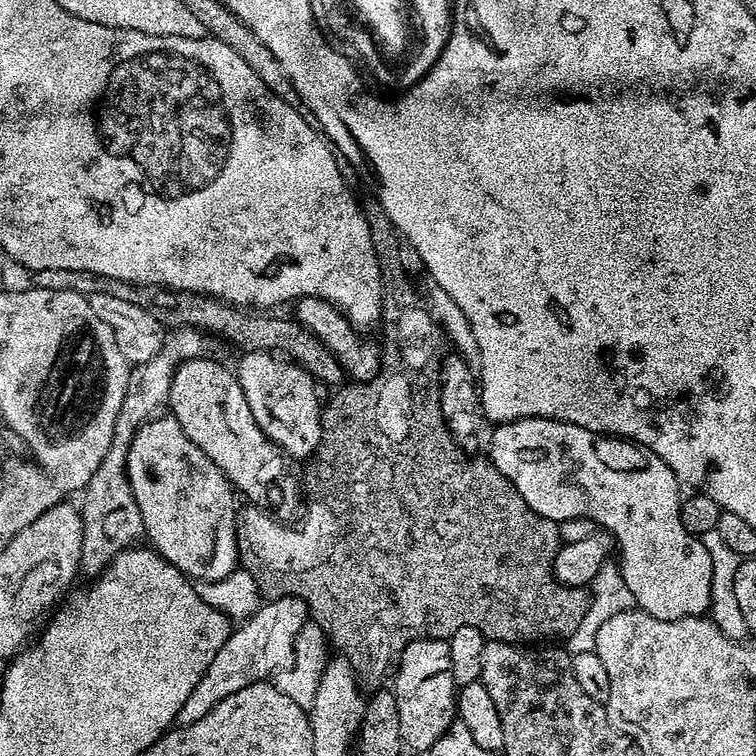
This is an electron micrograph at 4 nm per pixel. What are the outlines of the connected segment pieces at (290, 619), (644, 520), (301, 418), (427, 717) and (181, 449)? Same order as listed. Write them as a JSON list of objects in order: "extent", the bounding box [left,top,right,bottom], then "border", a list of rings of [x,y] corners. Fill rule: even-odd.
[{"extent":[178,596,309,726],"border":[[[279,596],[277,600],[268,600],[261,603],[260,609],[239,625],[240,628],[231,631],[228,641],[214,654],[210,666],[204,671],[204,677],[194,686],[194,690],[180,708],[178,720],[181,725],[187,726],[198,722],[198,718],[206,715],[222,698],[242,690],[246,686],[263,681],[264,659],[268,656],[268,647],[276,636],[276,631],[283,624],[288,624],[289,633],[295,634],[309,619],[308,607],[302,598],[297,596]]]},{"extent":[490,416,711,620],"border":[[[527,416],[521,420],[500,422],[493,428],[496,429],[492,432],[492,453],[490,453],[492,464],[514,485],[518,490],[518,494],[522,494],[522,498],[526,502],[526,506],[530,506],[530,510],[534,510],[538,514],[557,522],[566,519],[578,519],[579,517],[592,519],[603,531],[612,533],[612,539],[618,549],[618,556],[620,552],[621,558],[624,559],[624,561],[620,559],[618,564],[622,578],[625,579],[626,586],[630,588],[635,600],[635,607],[639,611],[659,620],[681,620],[687,616],[704,616],[709,611],[711,602],[711,558],[707,554],[702,540],[692,536],[682,526],[682,518],[680,517],[681,481],[676,479],[676,475],[670,470],[670,466],[666,466],[666,462],[662,462],[662,458],[658,458],[658,454],[654,454],[648,448],[644,448],[627,438],[610,436],[603,432],[591,432],[582,426],[567,424],[565,420],[548,420],[544,416]]]},{"extent":[238,351,322,459],"border":[[[275,351],[245,352],[239,358],[238,379],[262,434],[291,459],[309,459],[320,445],[322,411],[322,400],[316,397],[316,384],[309,369]]]},{"extent":[394,640,458,754],"border":[[[415,640],[413,644],[406,645],[400,654],[400,663],[394,672],[400,738],[407,747],[409,744],[420,754],[427,753],[457,719],[458,686],[452,680],[451,670],[447,640]]]},{"extent":[125,414,238,582],"border":[[[171,414],[159,416],[145,420],[133,431],[132,442],[128,445],[128,453],[125,456],[128,482],[139,514],[142,516],[145,537],[147,541],[150,540],[149,545],[165,561],[175,565],[189,580],[193,582],[221,580],[238,567],[236,554],[238,507],[236,508],[237,497],[234,495],[234,489],[224,475],[202,454],[202,450],[198,450],[198,446],[194,446],[186,438],[175,416]]]}]

